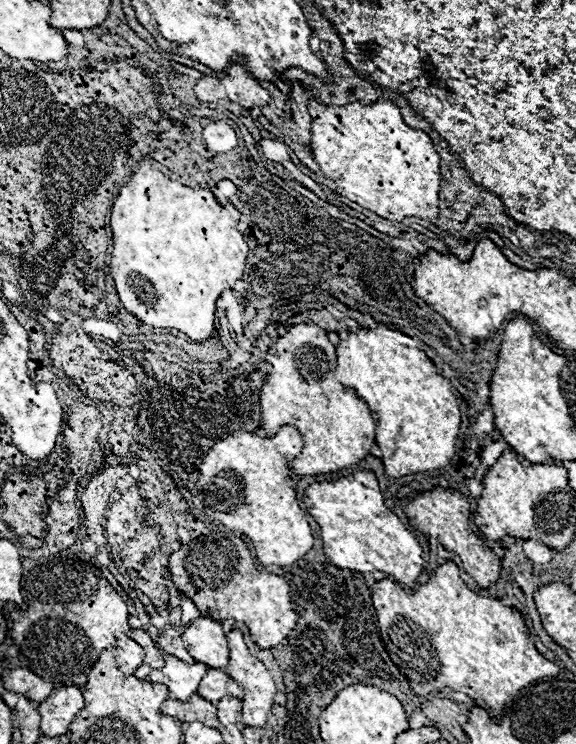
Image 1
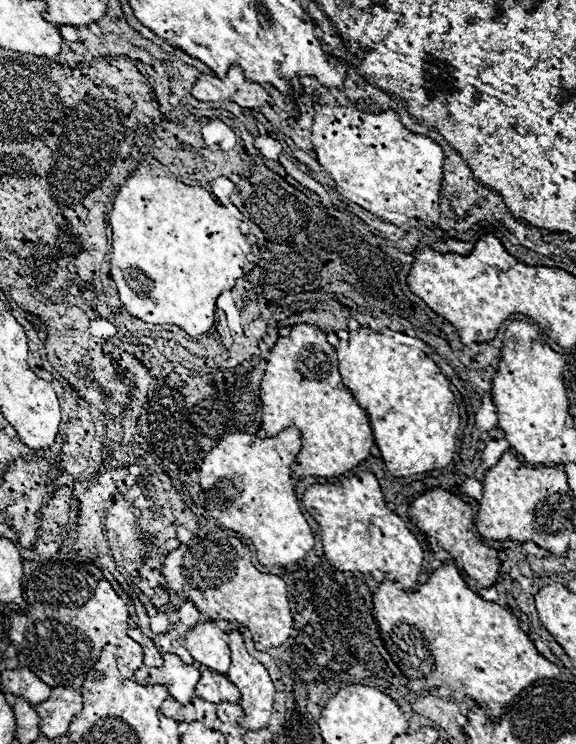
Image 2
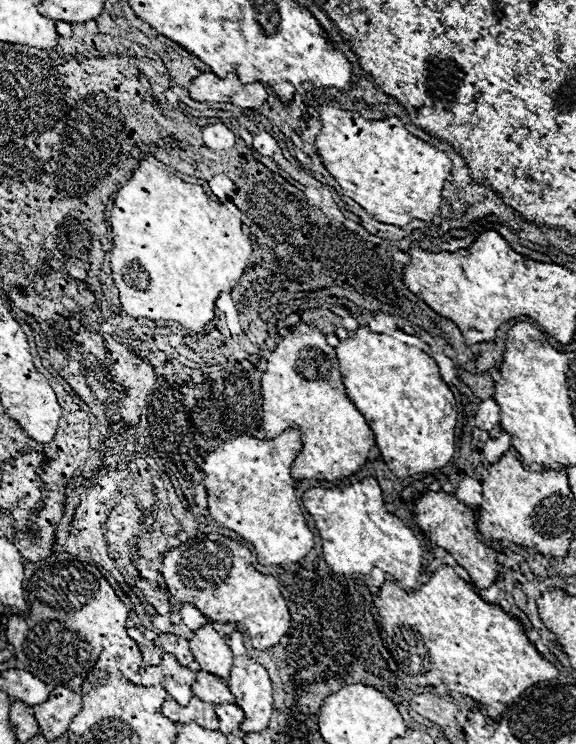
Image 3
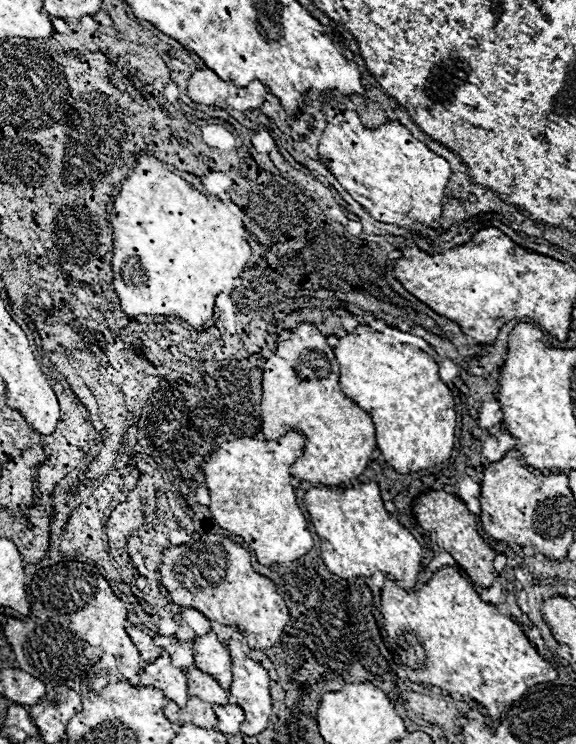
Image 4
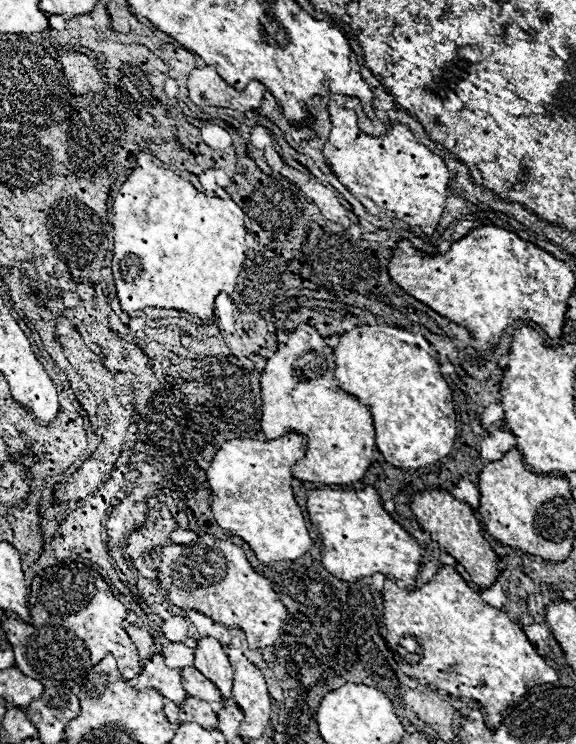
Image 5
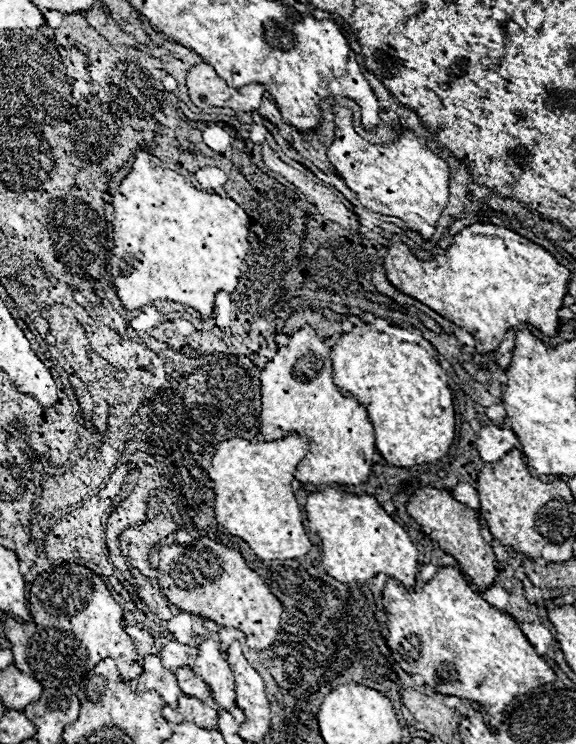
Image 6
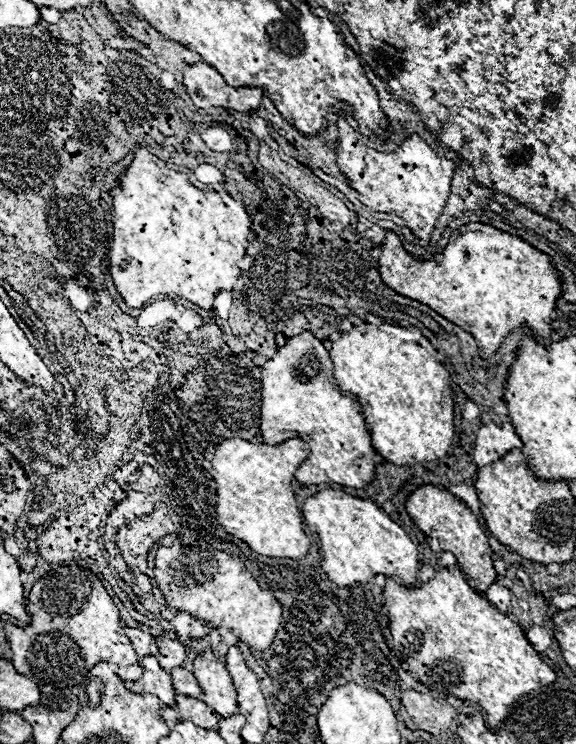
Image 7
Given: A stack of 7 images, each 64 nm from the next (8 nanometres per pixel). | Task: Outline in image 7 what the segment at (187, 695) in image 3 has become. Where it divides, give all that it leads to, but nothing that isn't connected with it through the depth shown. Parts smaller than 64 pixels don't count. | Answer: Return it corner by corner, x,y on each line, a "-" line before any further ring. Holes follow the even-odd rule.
144,656
140,660
144,674
136,682
128,682
126,686
136,694
156,694
166,706
176,708
176,690
172,686
170,674
160,666
156,656

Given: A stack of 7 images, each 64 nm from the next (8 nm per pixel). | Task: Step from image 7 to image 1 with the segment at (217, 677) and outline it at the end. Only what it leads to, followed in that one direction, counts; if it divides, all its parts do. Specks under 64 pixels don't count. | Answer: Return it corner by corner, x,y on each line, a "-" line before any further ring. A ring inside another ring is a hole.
208,614
192,620
184,632
184,644
188,644
188,652
194,660
200,660
210,668
226,668
230,650
220,620

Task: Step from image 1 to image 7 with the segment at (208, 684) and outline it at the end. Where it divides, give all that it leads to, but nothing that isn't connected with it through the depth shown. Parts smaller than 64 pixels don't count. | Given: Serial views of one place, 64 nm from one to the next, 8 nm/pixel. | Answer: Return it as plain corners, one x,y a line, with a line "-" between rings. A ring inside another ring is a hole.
178,666
178,668
172,668
170,672
172,672
172,684
174,684
174,688
176,688
178,694
204,700
204,694
200,690
200,684
198,684
198,680
194,678
194,674
190,670

